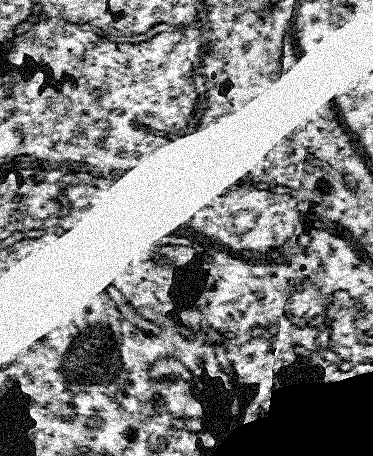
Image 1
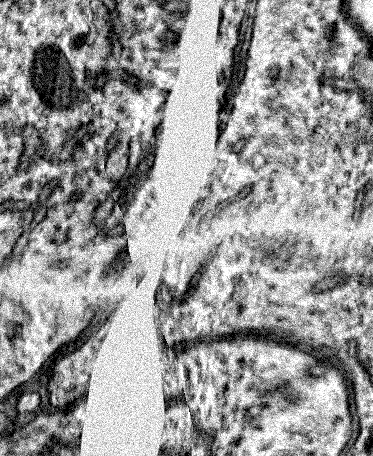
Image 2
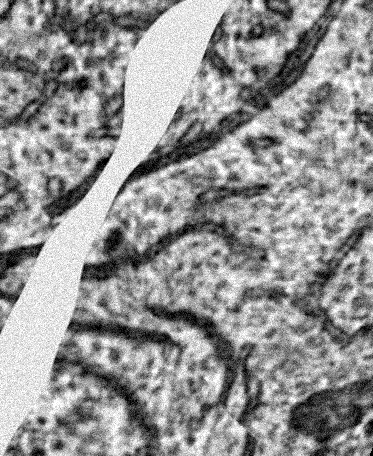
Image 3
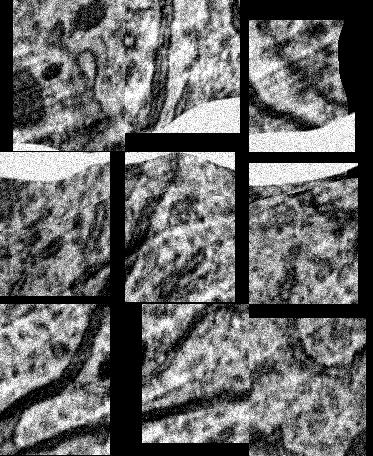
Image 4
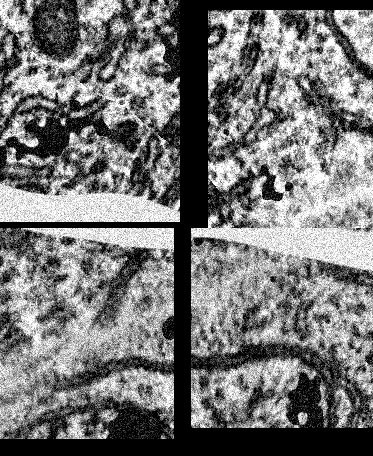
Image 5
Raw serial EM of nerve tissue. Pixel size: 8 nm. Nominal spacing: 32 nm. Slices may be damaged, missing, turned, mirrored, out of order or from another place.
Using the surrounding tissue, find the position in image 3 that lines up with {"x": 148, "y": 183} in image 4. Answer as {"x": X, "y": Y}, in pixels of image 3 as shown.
{"x": 273, "y": 121}

